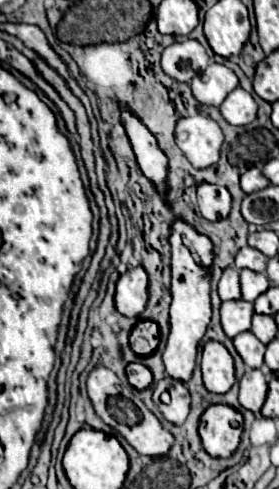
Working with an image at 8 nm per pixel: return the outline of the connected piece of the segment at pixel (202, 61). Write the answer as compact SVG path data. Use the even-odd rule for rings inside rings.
M187 39L169 45L161 55L163 71L177 79L189 83L197 73L201 73L209 65L209 57L199 41Z

